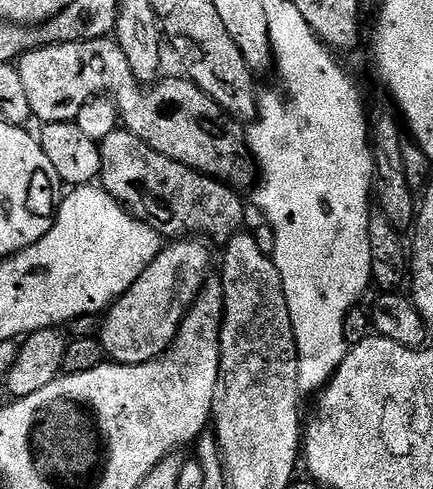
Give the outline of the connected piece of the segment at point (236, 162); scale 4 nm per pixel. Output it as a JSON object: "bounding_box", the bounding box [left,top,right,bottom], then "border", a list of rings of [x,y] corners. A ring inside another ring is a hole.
{"bounding_box":[16,39,258,190],"border":[[[115,39],[83,40],[77,44],[48,44],[45,48],[35,48],[21,56],[16,69],[18,78],[22,78],[22,86],[26,89],[26,99],[30,101],[33,117],[44,116],[44,124],[67,124],[75,121],[79,111],[87,103],[97,98],[108,97],[119,112],[119,123],[123,131],[142,138],[142,142],[158,150],[158,154],[166,154],[168,158],[174,158],[174,162],[182,162],[182,166],[190,166],[204,176],[213,176],[215,180],[220,180],[237,190],[245,190],[244,188],[248,187],[251,189],[257,183],[258,169],[252,152],[248,149],[245,129],[223,108],[216,105],[197,84],[187,78],[160,78],[151,86],[141,84],[134,78],[130,62],[116,45]]]}

